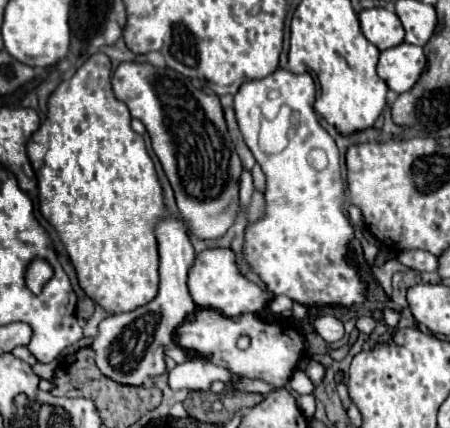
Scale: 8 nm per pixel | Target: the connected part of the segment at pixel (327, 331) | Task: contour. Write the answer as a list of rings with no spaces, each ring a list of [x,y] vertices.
[[[322,315],[314,321],[316,333],[328,341],[328,343],[336,343],[344,337],[344,323],[340,319],[336,319],[334,315]]]

